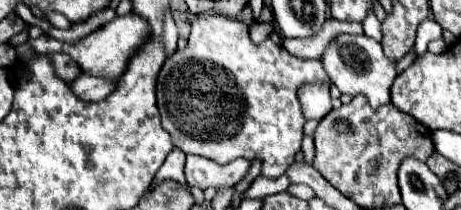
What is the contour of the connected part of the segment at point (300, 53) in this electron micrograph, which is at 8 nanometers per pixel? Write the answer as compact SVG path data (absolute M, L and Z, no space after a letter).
M329 18L324 23L320 32L308 38L284 38L282 46L294 56L309 59L320 59L326 46L340 32L348 34L362 34L360 22L340 22Z

